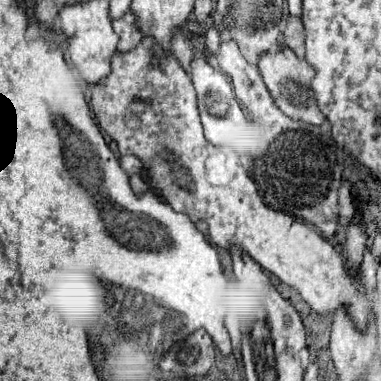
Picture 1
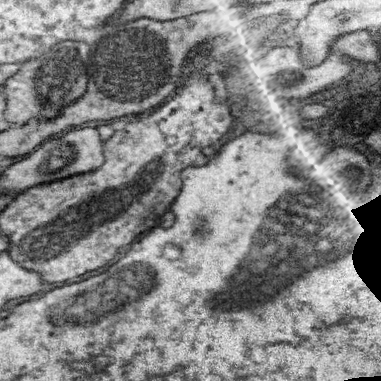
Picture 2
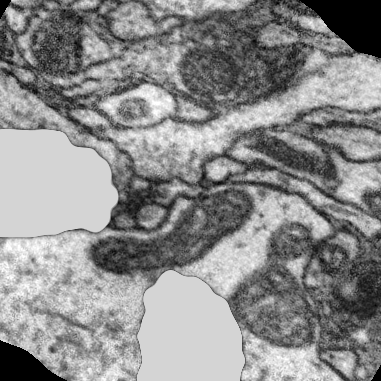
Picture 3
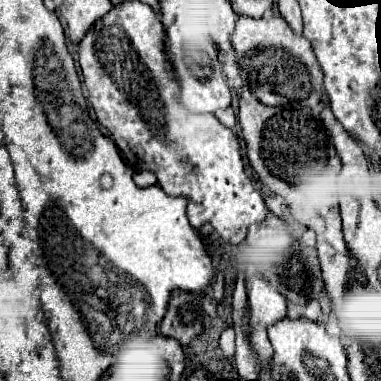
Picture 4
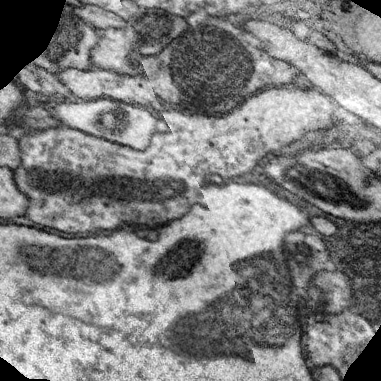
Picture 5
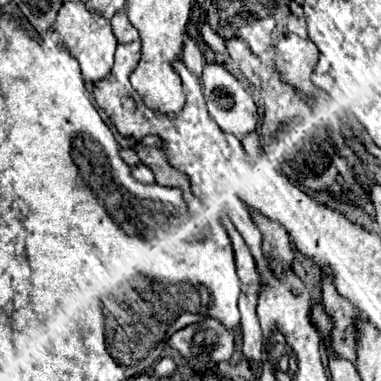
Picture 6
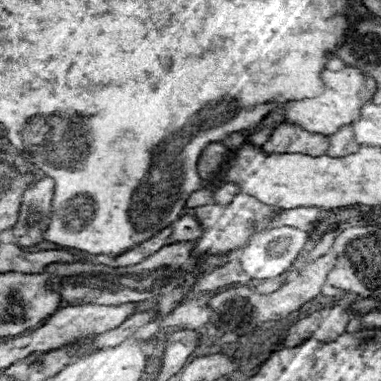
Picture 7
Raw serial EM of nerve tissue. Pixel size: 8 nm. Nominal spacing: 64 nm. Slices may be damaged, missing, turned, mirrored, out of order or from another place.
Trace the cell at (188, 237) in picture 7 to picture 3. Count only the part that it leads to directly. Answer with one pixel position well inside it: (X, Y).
(218, 170)

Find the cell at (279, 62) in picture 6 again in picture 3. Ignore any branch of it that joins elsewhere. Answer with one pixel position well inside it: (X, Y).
(131, 20)

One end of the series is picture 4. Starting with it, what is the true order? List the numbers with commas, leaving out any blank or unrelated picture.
4, 2, 5, 1, 6, 3, 7

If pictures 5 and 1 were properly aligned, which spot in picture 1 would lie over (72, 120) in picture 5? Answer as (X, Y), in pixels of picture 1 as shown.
(190, 64)

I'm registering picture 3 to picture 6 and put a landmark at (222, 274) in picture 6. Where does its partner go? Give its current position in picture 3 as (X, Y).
(279, 210)

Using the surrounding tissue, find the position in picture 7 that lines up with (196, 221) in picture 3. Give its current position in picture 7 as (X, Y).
(171, 176)

